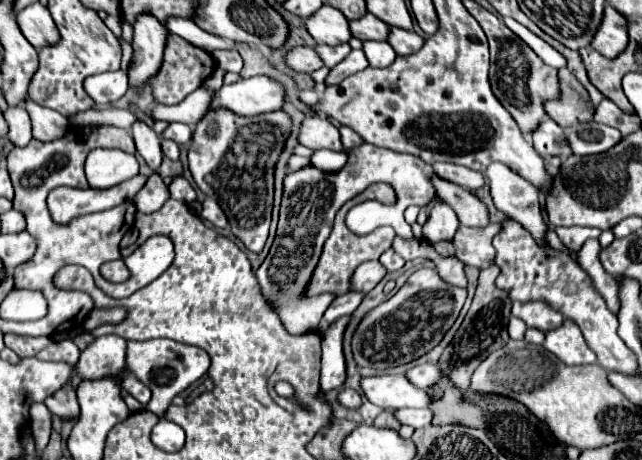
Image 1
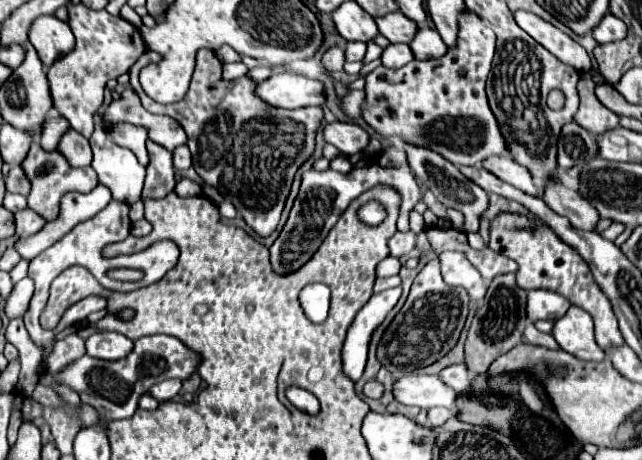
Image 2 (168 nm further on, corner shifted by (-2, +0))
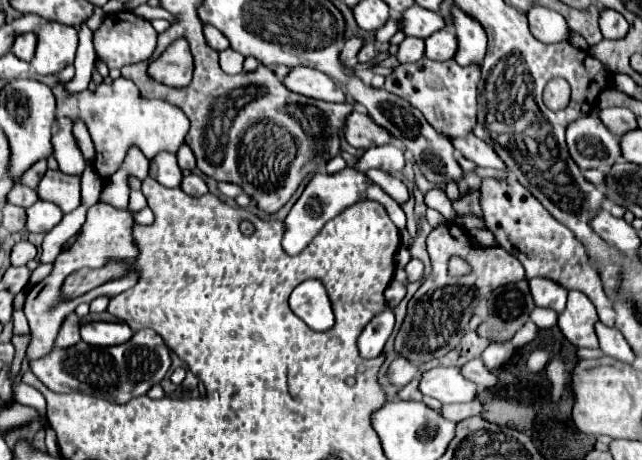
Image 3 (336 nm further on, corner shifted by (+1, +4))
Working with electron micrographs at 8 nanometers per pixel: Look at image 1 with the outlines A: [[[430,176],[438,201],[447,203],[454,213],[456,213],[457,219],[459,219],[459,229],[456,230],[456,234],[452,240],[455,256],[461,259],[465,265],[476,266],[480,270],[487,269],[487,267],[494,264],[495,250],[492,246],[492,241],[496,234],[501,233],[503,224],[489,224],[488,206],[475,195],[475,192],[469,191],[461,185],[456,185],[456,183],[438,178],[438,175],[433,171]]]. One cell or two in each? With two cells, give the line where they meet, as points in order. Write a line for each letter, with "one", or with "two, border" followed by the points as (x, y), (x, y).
A: two, border (489, 225), (478, 227), (459, 226)

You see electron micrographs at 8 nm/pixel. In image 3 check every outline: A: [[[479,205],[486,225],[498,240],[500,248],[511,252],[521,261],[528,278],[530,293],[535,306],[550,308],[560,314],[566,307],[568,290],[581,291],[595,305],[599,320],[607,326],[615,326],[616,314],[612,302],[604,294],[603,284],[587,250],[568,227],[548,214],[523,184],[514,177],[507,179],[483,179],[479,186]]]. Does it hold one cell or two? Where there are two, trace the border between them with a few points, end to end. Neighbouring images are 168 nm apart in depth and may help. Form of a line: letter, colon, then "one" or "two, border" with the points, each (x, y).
A: two, border (528, 279), (534, 276), (544, 276), (559, 282), (567, 290)

